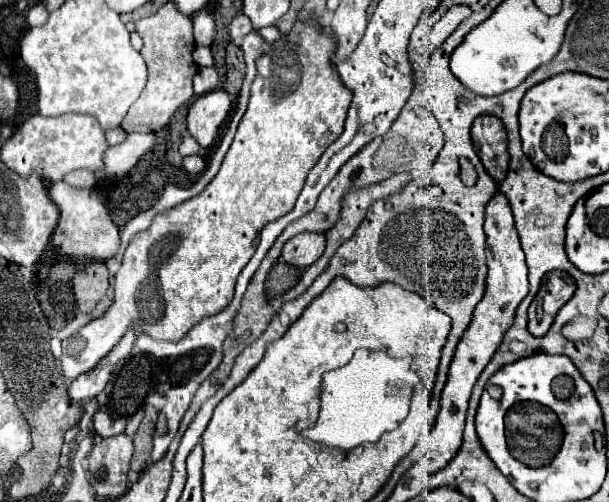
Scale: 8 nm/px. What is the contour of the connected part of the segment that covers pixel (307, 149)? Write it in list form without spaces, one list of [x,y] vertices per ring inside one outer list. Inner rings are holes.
[[[296,22],[292,34],[282,36],[272,44],[268,54],[256,60],[258,74],[252,84],[250,104],[220,172],[202,194],[158,214],[148,230],[138,232],[130,240],[122,266],[114,276],[116,284],[110,308],[78,330],[78,336],[84,340],[68,338],[62,342],[62,372],[66,378],[74,380],[82,372],[92,370],[120,342],[130,326],[142,328],[142,332],[154,340],[178,342],[202,318],[212,316],[230,304],[234,282],[258,248],[260,230],[270,220],[276,220],[294,208],[310,168],[318,162],[326,146],[330,146],[330,142],[334,142],[344,130],[352,92],[338,80],[330,62],[334,48],[336,38],[332,34],[322,34],[318,26]]]

